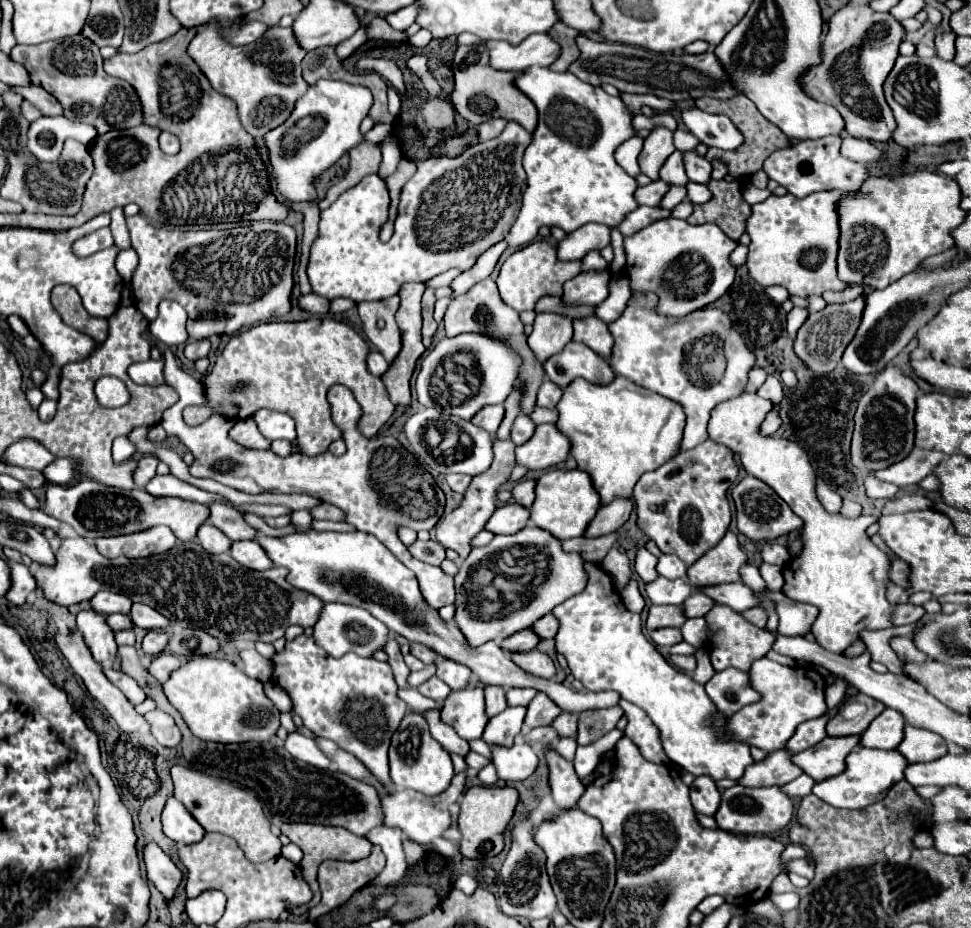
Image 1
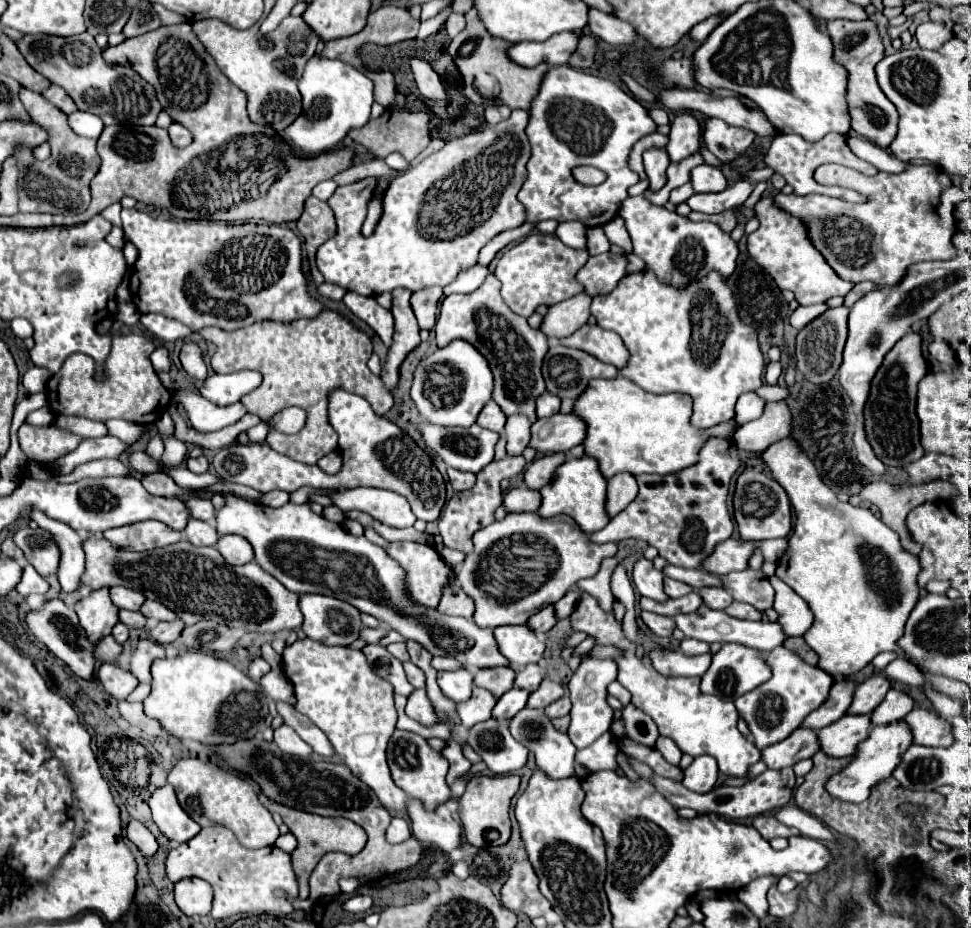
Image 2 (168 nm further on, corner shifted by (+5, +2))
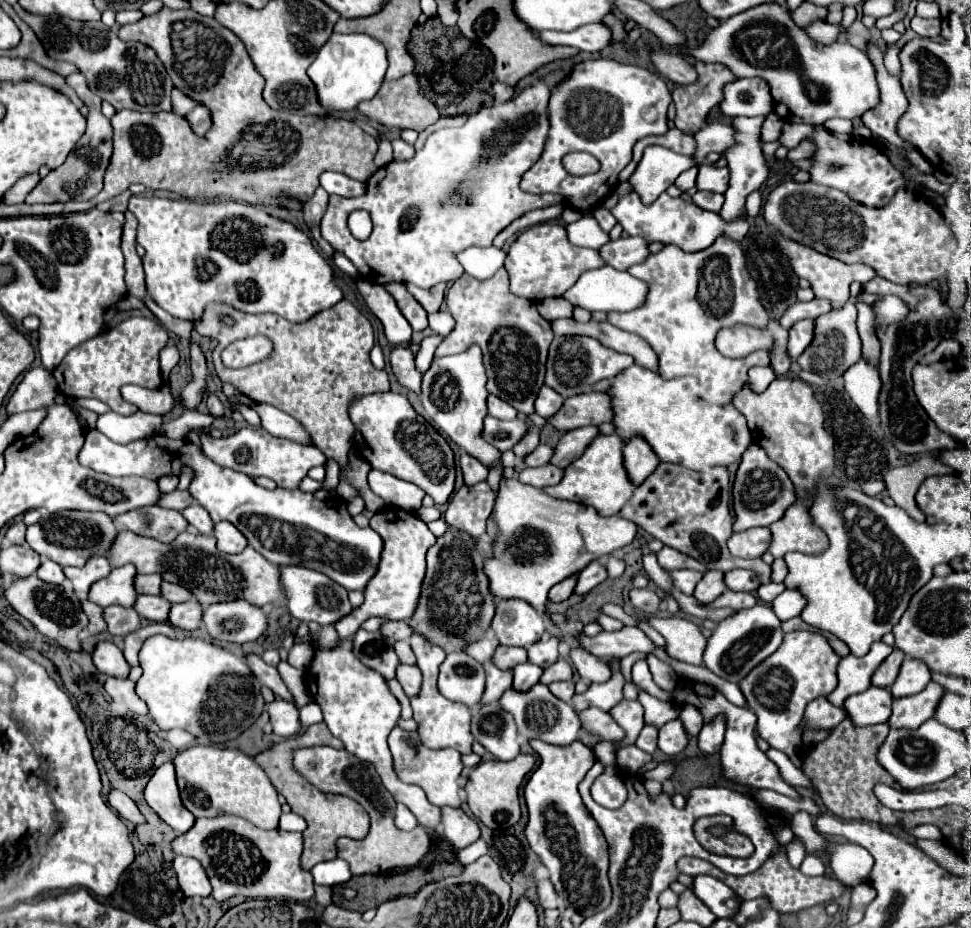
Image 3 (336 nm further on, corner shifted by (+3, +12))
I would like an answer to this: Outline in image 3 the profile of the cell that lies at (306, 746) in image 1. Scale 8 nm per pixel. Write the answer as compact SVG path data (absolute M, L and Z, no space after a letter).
M277 698L271 704L267 704L267 712L271 716L273 732L277 736L293 738L293 736L303 732L303 726L299 720L299 710L295 708L295 704L289 704L289 702Z

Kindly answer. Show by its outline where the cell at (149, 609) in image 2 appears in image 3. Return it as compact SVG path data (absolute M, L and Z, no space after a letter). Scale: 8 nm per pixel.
M163 582L161 584L161 596L165 596L165 600L169 600L171 604L177 604L177 602L187 602L191 600L191 592L177 586L177 584L171 584L171 582Z

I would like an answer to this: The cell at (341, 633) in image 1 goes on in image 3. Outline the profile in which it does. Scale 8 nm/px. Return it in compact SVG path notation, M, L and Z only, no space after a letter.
M285 566L281 568L281 582L287 594L287 608L293 618L301 622L317 622L319 626L333 626L337 620L345 618L353 608L347 596L347 590L323 576L321 572L301 568L301 566Z

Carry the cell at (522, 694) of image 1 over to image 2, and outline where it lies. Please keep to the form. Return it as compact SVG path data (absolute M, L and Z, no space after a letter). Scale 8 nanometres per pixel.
M527 664L523 670L517 672L515 686L533 692L533 690L539 688L541 680L543 680L543 668L541 668L541 664Z

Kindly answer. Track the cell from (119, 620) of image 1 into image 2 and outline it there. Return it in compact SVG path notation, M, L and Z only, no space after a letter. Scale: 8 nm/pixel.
M121 610L119 620L123 624L127 624L129 628L145 628L145 624L147 624L147 618L141 612L131 612L131 610Z

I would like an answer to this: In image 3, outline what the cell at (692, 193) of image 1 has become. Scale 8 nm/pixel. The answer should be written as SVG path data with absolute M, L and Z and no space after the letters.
M697 190L695 194L693 194L693 202L699 206L699 208L703 208L703 210L711 210L711 212L719 212L721 210L721 206L723 206L723 196L721 194L711 194L711 192L701 192L701 190Z

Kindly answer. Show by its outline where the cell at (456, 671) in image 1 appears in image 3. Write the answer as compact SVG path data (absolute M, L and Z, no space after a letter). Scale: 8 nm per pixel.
M453 652L439 668L439 692L453 702L467 706L479 704L485 688L483 666L465 652Z

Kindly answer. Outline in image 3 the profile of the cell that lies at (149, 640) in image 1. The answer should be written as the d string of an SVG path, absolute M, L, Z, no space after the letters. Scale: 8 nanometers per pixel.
M197 600L173 604L169 610L169 622L181 630L195 630L201 622L201 606Z

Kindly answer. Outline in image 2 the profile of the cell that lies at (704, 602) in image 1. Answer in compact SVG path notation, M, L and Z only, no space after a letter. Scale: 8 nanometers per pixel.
M701 588L699 594L703 594L705 604L709 604L711 608L717 608L717 610L723 610L727 604L733 602L731 592L725 588Z

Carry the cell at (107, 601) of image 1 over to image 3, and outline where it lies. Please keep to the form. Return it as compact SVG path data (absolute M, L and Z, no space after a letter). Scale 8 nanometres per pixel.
M137 574L135 576L135 588L137 594L159 594L161 574Z

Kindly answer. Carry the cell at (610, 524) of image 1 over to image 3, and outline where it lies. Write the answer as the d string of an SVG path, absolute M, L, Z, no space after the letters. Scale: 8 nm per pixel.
M631 438L623 446L623 466L631 484L639 486L653 472L653 468L657 468L657 464L659 460L655 452L649 448L649 444L645 444L645 440Z

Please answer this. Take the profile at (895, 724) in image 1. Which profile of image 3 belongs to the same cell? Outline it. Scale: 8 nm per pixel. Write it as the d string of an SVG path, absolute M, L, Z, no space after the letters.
M905 658L901 672L899 672L895 684L891 686L891 694L893 694L893 698L917 694L929 684L929 680L931 680L929 668L921 660Z

